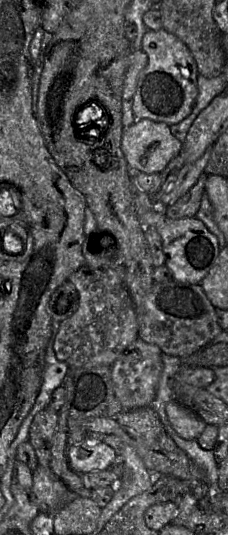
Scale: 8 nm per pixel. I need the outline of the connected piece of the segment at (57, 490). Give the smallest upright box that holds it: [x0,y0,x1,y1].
[28,466,67,513]

